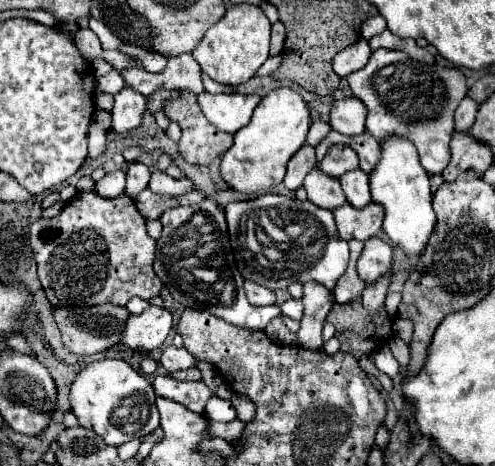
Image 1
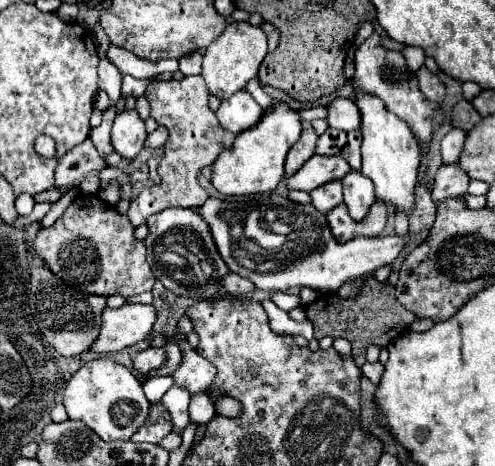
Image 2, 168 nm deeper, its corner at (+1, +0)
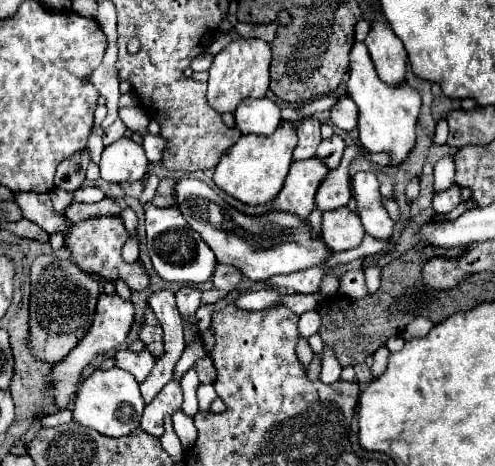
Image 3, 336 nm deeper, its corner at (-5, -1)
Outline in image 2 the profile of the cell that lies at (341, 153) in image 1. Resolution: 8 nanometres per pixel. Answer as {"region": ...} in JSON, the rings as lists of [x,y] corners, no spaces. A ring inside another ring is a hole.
{"region":[[[315,154],[309,162],[305,162],[299,168],[299,172],[285,178],[285,186],[287,190],[311,192],[325,182],[341,180],[349,170],[351,170],[349,164],[345,164],[345,160],[339,160],[339,156],[317,156]]]}

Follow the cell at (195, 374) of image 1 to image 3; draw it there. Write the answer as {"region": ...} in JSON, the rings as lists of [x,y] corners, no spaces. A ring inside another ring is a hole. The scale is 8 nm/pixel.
{"region":[[[151,309],[145,311],[145,323],[141,327],[139,339],[145,343],[147,351],[155,353],[155,357],[163,355],[163,329],[161,329],[161,325]]]}

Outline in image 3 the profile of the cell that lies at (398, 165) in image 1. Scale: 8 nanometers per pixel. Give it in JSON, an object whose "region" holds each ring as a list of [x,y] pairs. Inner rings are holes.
{"region":[[[355,41],[351,53],[349,53],[349,97],[359,107],[359,141],[369,153],[387,153],[391,163],[389,167],[401,169],[401,165],[409,159],[409,155],[415,149],[415,129],[417,129],[417,117],[421,109],[421,97],[415,89],[411,89],[407,83],[389,87],[383,85],[383,81],[377,77],[373,61],[367,53],[365,43]]]}

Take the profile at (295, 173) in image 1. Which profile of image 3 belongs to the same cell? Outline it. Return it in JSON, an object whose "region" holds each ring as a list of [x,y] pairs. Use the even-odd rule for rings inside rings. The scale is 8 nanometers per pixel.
{"region":[[[313,117],[309,119],[303,119],[297,123],[297,137],[299,137],[299,143],[293,151],[293,159],[295,161],[301,161],[301,159],[311,159],[315,157],[315,151],[321,143],[321,131],[319,131],[321,123]]]}

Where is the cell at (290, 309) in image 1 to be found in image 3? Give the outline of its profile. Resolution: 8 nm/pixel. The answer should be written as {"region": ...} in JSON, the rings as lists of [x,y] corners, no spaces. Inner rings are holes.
{"region":[[[315,309],[305,311],[305,313],[301,315],[301,319],[299,319],[299,335],[301,335],[301,337],[311,337],[313,333],[317,333],[319,325],[321,325],[319,313],[315,313]]]}

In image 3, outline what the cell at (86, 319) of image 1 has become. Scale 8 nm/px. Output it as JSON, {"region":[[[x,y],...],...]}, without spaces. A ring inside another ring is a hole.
{"region":[[[41,255],[31,265],[31,305],[29,305],[29,345],[39,359],[63,361],[71,349],[87,335],[101,289],[99,281],[87,277],[69,259],[55,259]]]}

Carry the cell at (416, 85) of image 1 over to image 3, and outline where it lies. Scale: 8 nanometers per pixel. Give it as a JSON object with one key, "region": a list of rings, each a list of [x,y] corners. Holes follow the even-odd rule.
{"region":[[[379,19],[371,25],[371,31],[365,39],[371,61],[379,79],[385,85],[401,85],[407,75],[407,53],[399,37],[393,33],[385,19]]]}

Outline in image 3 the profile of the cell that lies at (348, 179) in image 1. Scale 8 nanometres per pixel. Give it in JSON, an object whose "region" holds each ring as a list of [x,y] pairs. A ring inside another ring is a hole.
{"region":[[[355,173],[353,181],[353,199],[367,235],[375,239],[389,239],[393,235],[393,219],[383,207],[379,193],[379,181],[373,173]]]}

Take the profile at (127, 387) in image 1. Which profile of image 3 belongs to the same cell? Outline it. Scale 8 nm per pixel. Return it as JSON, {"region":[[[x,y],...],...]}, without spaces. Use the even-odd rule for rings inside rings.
{"region":[[[113,367],[113,369],[95,369],[79,387],[73,419],[85,427],[99,431],[105,437],[123,437],[133,433],[139,427],[141,415],[145,409],[145,401],[139,393],[139,383],[131,373]]]}

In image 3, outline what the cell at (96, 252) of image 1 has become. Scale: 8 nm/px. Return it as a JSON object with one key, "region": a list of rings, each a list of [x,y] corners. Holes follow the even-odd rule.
{"region":[[[105,215],[89,217],[89,219],[83,219],[69,227],[69,231],[65,233],[65,249],[71,253],[73,263],[77,263],[79,269],[83,269],[83,273],[111,281],[111,283],[115,283],[117,279],[123,279],[133,293],[149,291],[151,279],[149,279],[149,273],[143,267],[143,263],[141,261],[125,263],[121,257],[121,247],[125,243],[125,239],[127,239],[127,229],[123,225],[121,217],[105,217]]]}

